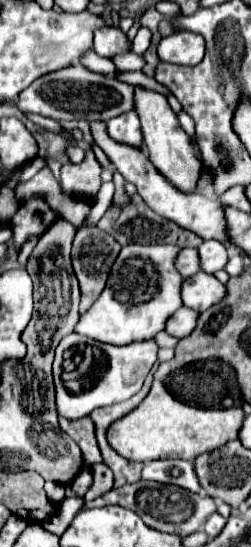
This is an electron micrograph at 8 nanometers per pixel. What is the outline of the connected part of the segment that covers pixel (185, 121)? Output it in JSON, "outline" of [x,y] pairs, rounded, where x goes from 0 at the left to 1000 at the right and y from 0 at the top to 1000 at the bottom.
{"outline":[[[709,205],[709,216],[717,216],[717,229],[725,230],[725,236],[741,238],[741,241],[757,245],[757,252],[765,252],[773,269],[789,278],[789,267],[777,249],[777,227],[769,218],[749,208],[733,208],[733,205]]]}

